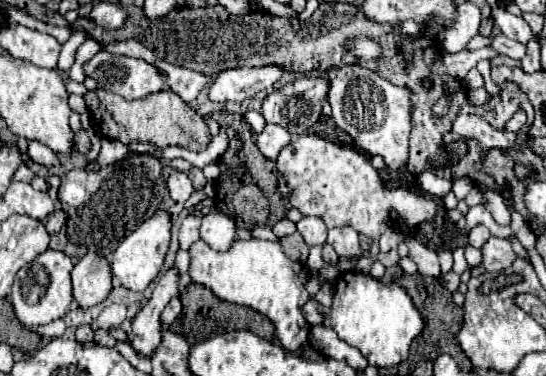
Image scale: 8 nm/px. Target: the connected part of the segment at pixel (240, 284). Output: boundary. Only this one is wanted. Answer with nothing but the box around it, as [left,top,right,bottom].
[190,240,310,352]

